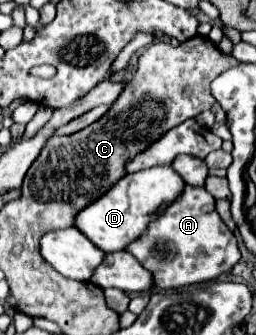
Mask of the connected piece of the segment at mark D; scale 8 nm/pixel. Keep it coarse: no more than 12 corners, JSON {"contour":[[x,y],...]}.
{"contour":[[171,165],[127,173],[75,215],[105,253],[123,251],[185,181]]}

